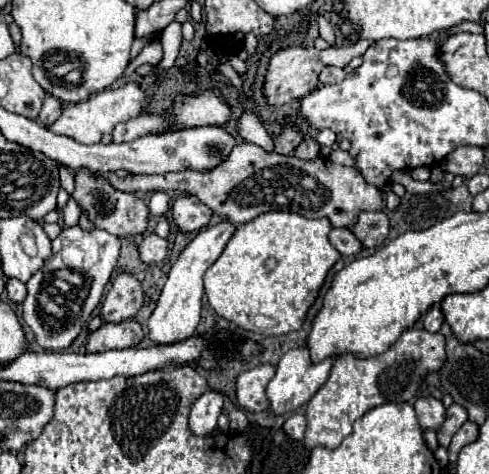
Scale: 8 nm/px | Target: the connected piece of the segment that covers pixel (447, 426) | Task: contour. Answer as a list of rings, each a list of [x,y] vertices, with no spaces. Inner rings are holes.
[[[452,404],[448,410],[446,410],[446,420],[442,424],[442,428],[438,430],[438,442],[448,448],[450,446],[450,440],[452,436],[458,432],[458,428],[466,422],[468,414],[466,410],[460,406],[460,404]]]

